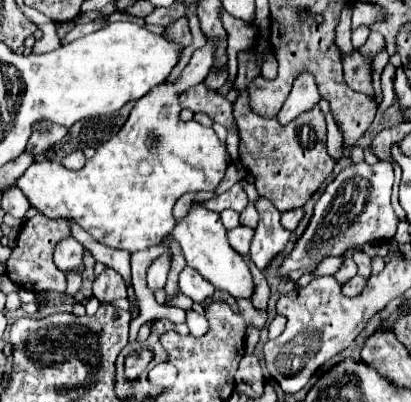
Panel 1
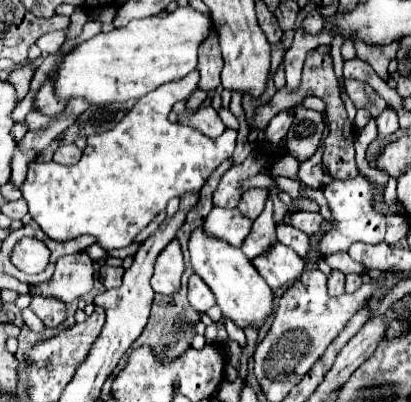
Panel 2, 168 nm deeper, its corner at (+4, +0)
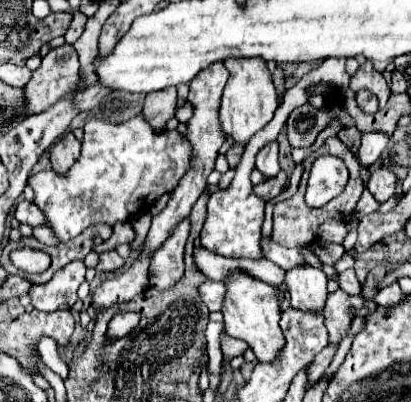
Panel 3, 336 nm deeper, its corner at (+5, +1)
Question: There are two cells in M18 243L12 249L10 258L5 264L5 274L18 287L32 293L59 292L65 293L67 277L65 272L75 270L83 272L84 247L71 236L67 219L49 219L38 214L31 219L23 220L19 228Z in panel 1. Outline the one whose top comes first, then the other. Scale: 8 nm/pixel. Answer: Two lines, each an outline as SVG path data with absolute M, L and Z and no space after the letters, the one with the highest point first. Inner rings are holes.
M38 214L31 219L23 220L19 228L18 243L12 249L10 258L5 264L5 274L10 277L18 287L32 291L32 293L59 292L65 293L67 277L60 271L53 260L53 247L58 241L71 236L67 219L49 219Z
M73 236L58 241L53 247L53 260L62 272L83 272L84 247Z

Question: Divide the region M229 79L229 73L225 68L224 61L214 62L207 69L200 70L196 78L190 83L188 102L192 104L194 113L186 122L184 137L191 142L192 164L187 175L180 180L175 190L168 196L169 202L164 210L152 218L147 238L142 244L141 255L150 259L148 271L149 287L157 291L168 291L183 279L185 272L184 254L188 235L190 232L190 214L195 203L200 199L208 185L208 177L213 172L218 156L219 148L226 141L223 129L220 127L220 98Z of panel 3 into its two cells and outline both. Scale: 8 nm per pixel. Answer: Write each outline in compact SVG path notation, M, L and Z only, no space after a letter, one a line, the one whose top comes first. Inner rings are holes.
M224 61L214 62L214 65L207 66L207 69L200 70L196 78L193 78L190 83L190 92L188 102L192 104L194 113L192 118L186 122L186 131L184 137L191 142L192 147L192 164L187 172L187 175L180 180L175 190L170 192L168 196L169 202L164 210L152 218L152 224L149 228L147 238L142 244L141 255L148 258L154 257L154 252L163 246L165 241L170 238L173 229L183 222L184 219L190 218L190 214L195 206L195 203L200 199L208 185L208 177L213 172L218 156L219 148L226 141L223 129L220 127L220 98L229 79L229 73L225 68Z
M184 219L173 229L163 246L154 252L154 257L149 258L149 287L154 287L157 291L168 291L183 279L184 254L189 232L190 221Z

